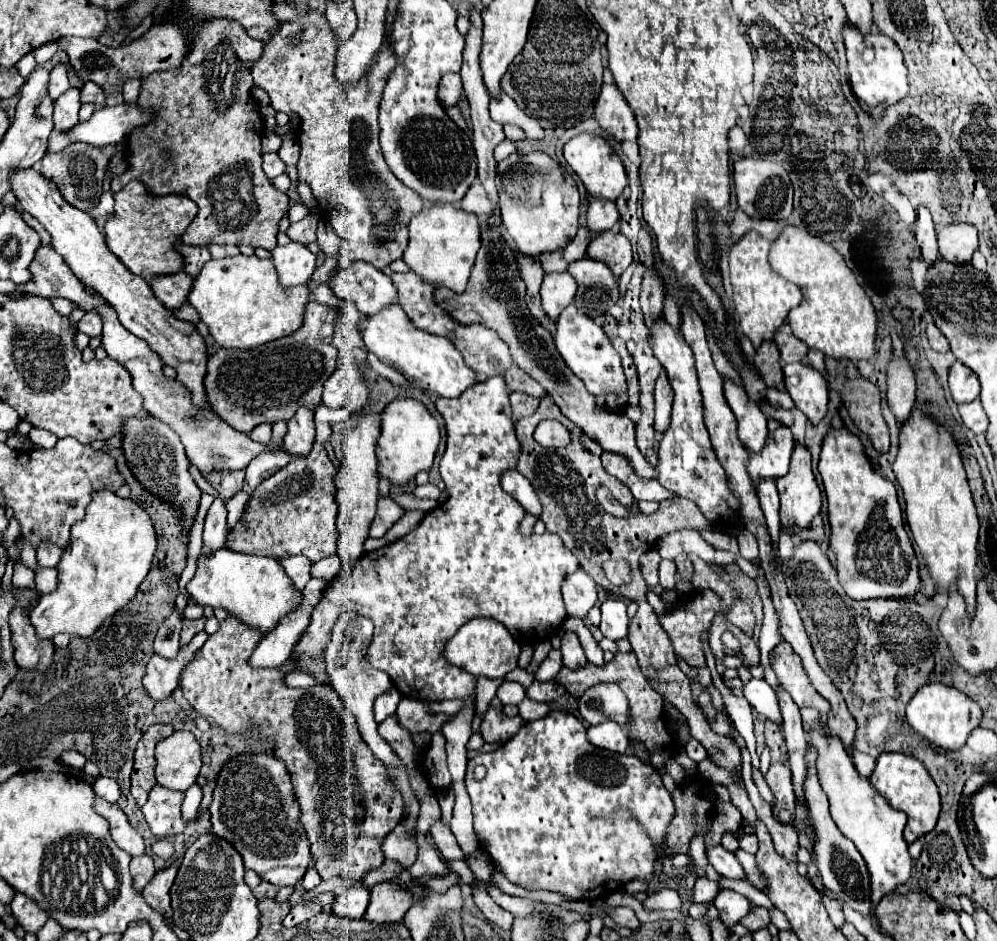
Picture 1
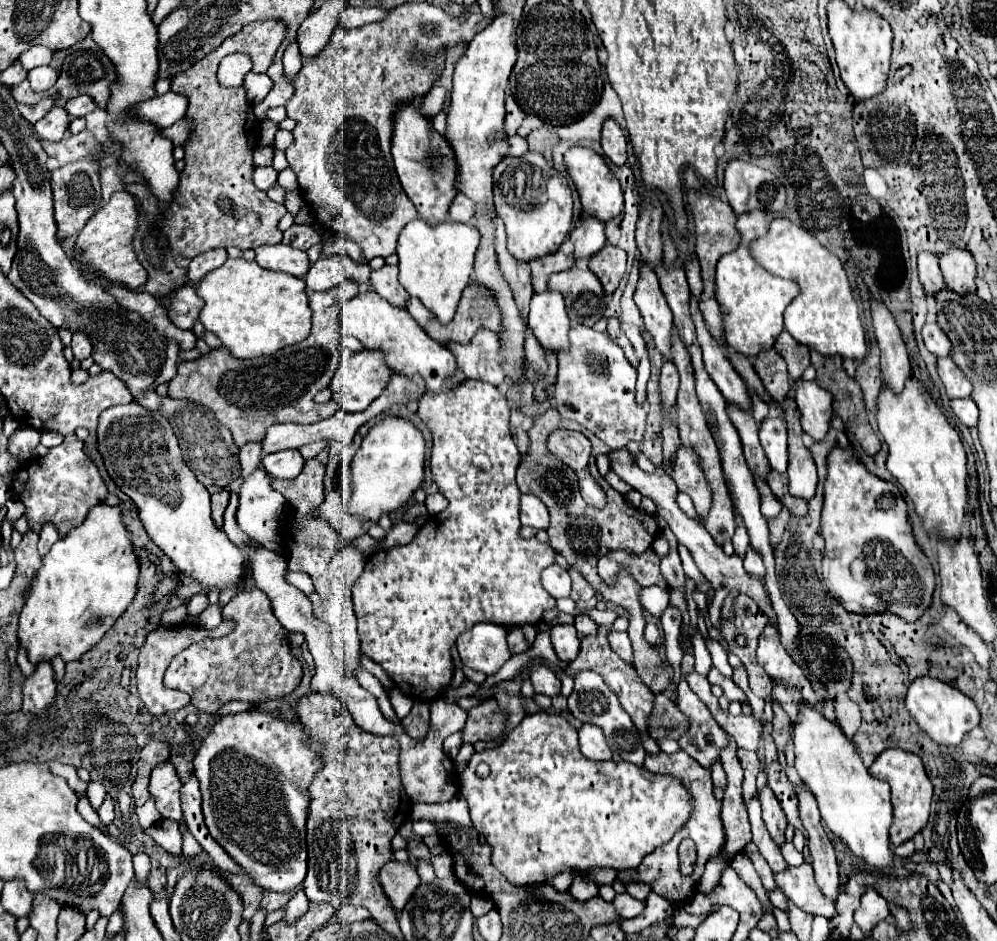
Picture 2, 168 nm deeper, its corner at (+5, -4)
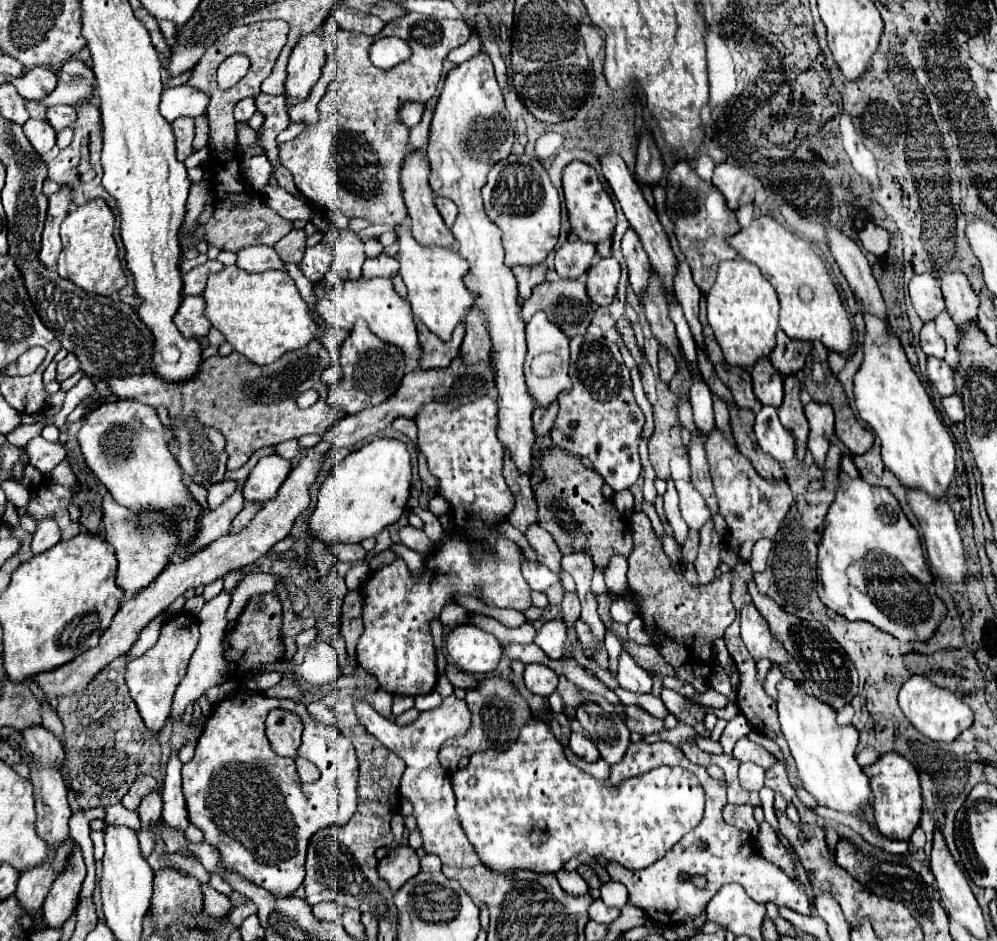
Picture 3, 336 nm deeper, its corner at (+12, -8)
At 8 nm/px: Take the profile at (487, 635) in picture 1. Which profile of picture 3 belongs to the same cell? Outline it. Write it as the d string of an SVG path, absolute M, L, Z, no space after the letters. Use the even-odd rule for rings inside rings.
M470 623L458 625L446 635L446 649L456 667L474 675L492 673L502 655L498 639Z

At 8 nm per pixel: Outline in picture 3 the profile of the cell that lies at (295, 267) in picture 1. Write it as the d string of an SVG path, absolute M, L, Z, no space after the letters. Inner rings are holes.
M256 245L256 247L246 247L246 249L238 251L236 265L242 267L244 271L248 271L248 273L262 273L262 271L270 271L270 269L284 269L282 259L268 245Z

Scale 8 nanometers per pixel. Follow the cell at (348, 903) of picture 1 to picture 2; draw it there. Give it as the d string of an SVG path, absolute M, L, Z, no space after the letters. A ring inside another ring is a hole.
M341 905L341 909L337 911L337 919L347 925L347 923L355 923L355 921L363 921L369 919L369 911L365 911L365 907L355 907L355 905Z

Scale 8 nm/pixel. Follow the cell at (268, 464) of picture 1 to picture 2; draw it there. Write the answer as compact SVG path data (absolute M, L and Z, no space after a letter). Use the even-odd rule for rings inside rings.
M259 465L251 475L247 475L243 481L241 481L241 487L239 487L239 509L237 509L237 525L241 527L241 531L245 531L251 539L259 541L261 545L265 547L271 547L273 551L279 551L283 553L281 549L281 536L279 519L280 516L290 516L290 512L285 512L286 500L283 499L281 493L273 491L271 489L271 477L265 475L265 469L263 465Z

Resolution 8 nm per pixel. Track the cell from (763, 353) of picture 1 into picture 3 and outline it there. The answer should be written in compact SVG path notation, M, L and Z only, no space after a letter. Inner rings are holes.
M760 359L752 369L752 381L754 381L754 395L762 405L780 407L782 405L782 375L780 371L770 363L770 359Z

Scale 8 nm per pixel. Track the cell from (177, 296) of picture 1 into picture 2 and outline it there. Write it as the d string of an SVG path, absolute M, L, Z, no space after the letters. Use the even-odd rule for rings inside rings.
M183 285L169 293L167 315L179 329L191 329L197 321L197 315L203 307L203 301L197 297L191 285Z

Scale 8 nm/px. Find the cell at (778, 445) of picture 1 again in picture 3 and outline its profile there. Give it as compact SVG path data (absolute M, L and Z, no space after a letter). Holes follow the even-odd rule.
M762 407L762 411L756 413L754 433L756 433L758 445L766 453L770 453L776 461L782 463L796 457L794 435L780 423L774 407Z

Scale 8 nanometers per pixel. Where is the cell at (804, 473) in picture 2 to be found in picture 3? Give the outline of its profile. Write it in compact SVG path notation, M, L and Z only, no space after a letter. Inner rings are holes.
M784 375L784 403L778 409L780 421L792 429L796 437L796 457L802 461L808 441L808 421L804 415L804 405L800 401L802 383L796 375Z

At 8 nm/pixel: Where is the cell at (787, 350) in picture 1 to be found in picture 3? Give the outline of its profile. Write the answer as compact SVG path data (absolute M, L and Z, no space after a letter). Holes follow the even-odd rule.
M784 331L776 333L776 349L770 355L770 363L782 373L792 375L804 367L804 361L812 349L812 341L794 341Z

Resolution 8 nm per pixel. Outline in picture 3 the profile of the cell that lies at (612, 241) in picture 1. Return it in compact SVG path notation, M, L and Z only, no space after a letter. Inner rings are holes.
M614 257L600 259L596 265L592 265L586 273L586 291L588 297L598 303L600 307L606 307L612 303L616 295L620 279L620 265Z

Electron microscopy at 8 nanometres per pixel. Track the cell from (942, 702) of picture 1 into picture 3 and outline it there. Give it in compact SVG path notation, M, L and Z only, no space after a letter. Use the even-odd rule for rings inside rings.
M914 675L910 677L898 695L898 703L902 713L908 717L908 721L926 737L934 739L934 741L944 741L944 743L952 743L964 729L968 729L972 725L972 709L958 699L954 693L936 687L934 683L930 683L926 677L922 675Z

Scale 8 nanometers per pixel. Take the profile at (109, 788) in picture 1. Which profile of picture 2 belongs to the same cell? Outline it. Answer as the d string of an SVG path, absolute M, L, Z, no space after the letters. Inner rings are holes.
M107 795L97 813L99 813L99 817L101 817L103 823L111 823L113 817L115 817L115 799L111 795Z

